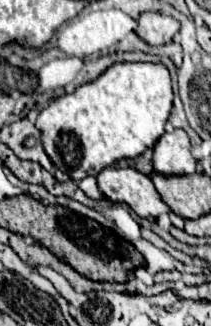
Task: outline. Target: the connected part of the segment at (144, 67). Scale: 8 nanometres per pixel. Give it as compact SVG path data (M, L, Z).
M117 62L97 80L77 88L73 94L65 94L53 100L37 118L37 128L41 130L45 154L51 158L53 166L69 174L73 182L83 180L85 176L97 176L107 166L113 166L119 160L135 158L151 148L163 134L165 124L171 114L173 92L171 78L163 64L149 62Z

